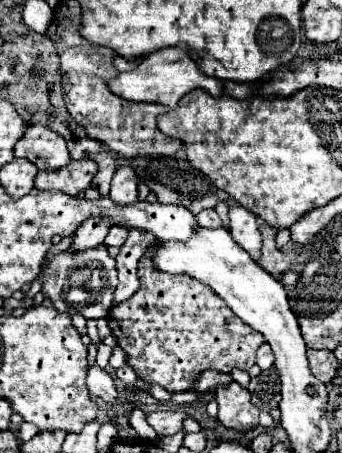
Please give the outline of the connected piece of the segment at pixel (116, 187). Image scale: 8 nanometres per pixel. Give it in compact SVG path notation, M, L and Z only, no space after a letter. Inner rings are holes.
M123 166L115 172L113 180L111 180L111 192L109 198L113 202L117 202L119 206L127 206L137 202L137 174L133 168Z

